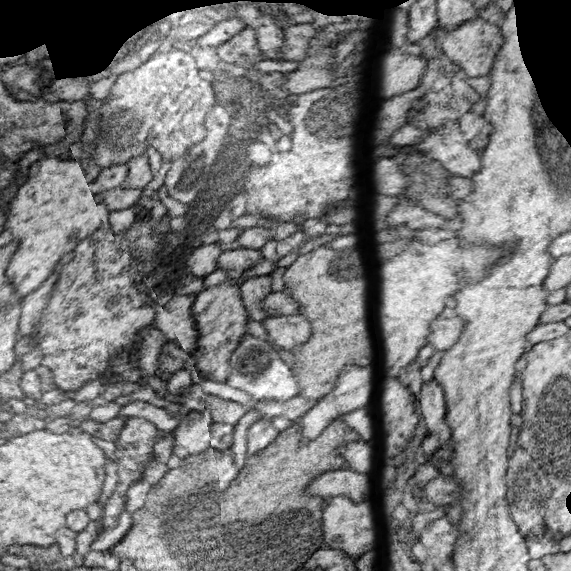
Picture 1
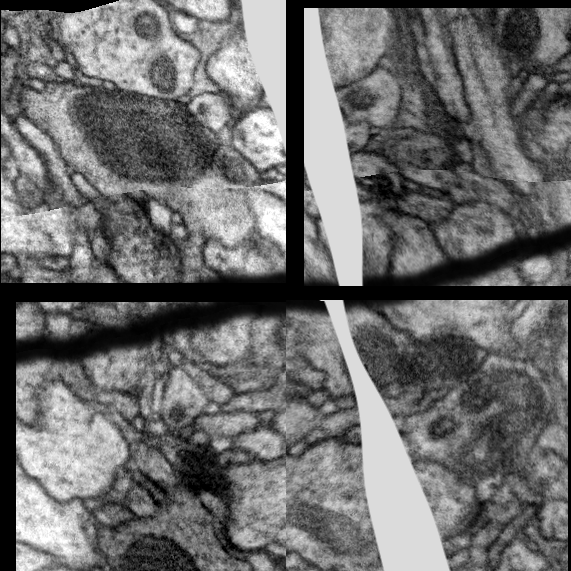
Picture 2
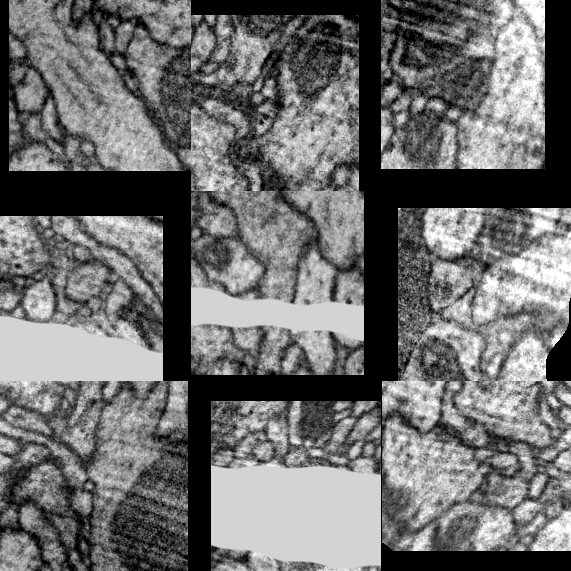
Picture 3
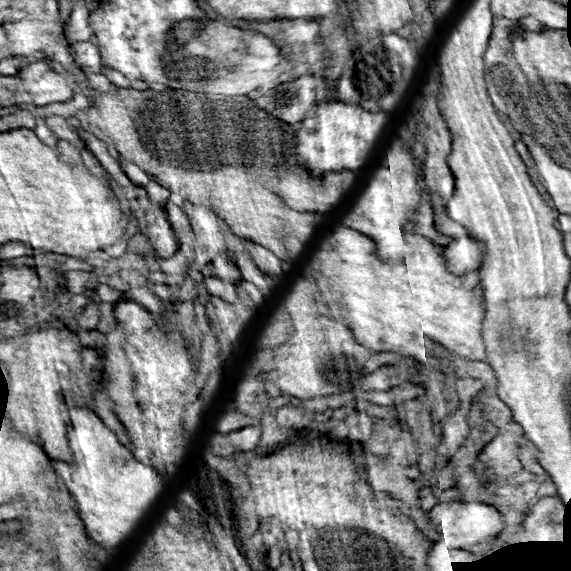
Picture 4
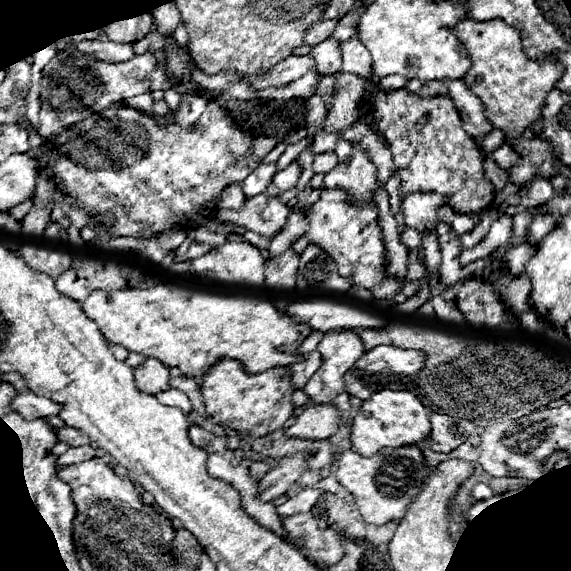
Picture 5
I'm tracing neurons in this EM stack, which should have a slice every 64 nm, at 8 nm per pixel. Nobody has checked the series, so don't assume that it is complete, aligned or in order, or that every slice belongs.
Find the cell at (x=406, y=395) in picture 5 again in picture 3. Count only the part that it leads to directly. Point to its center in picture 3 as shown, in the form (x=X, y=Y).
(x=452, y=223)

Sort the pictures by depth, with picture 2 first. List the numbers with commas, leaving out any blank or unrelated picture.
2, 3, 5, 4, 1

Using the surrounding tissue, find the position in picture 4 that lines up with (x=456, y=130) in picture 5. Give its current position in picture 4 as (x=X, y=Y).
(x=111, y=374)

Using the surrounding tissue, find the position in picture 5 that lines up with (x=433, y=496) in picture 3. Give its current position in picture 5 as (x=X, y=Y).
(x=537, y=78)

